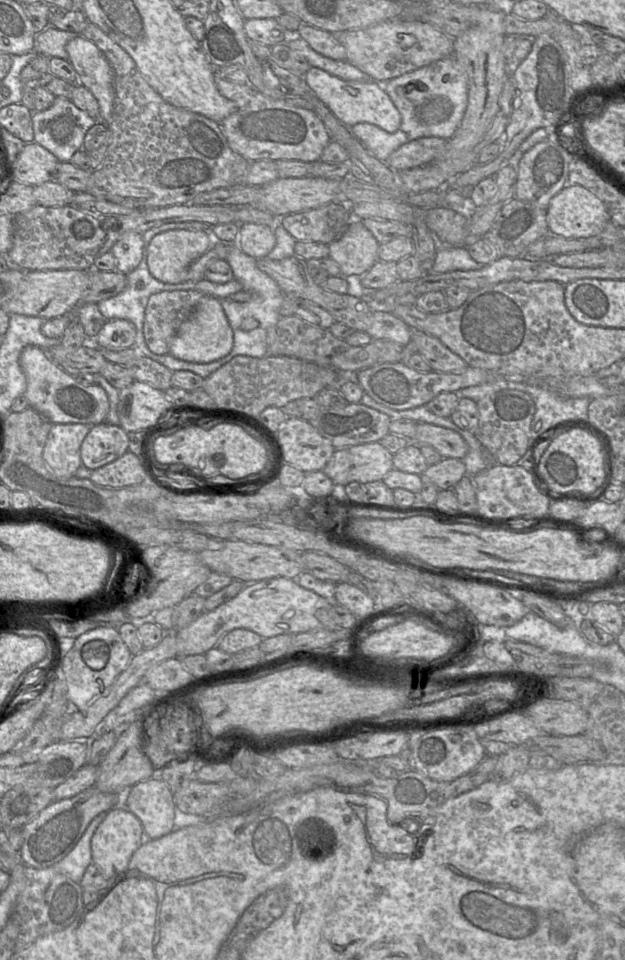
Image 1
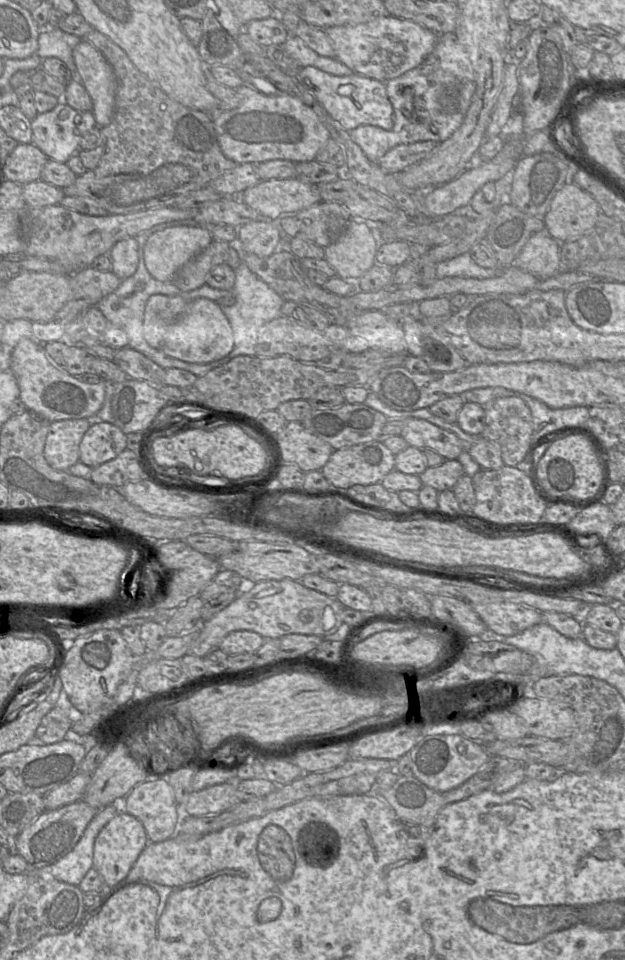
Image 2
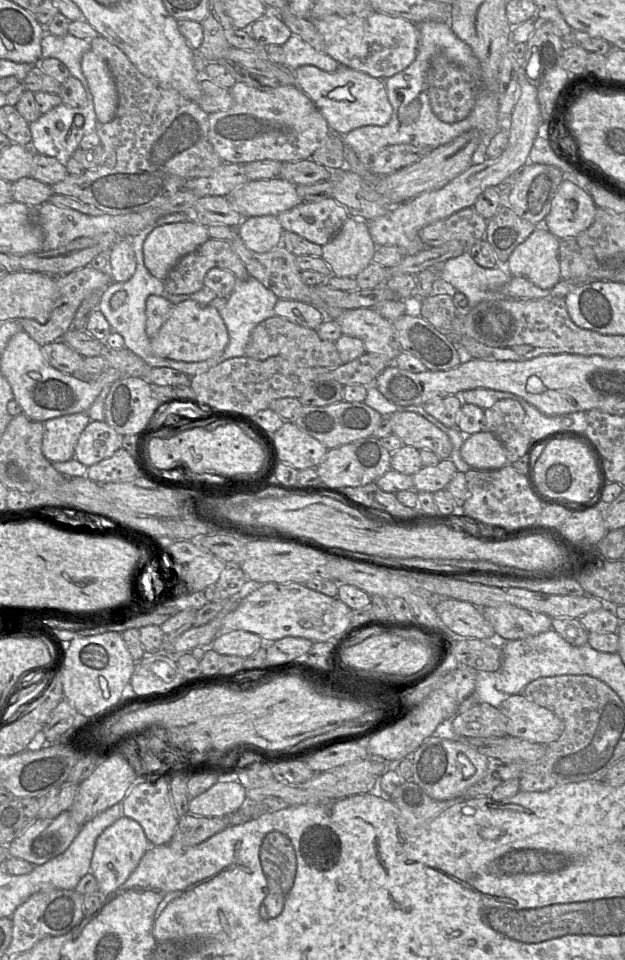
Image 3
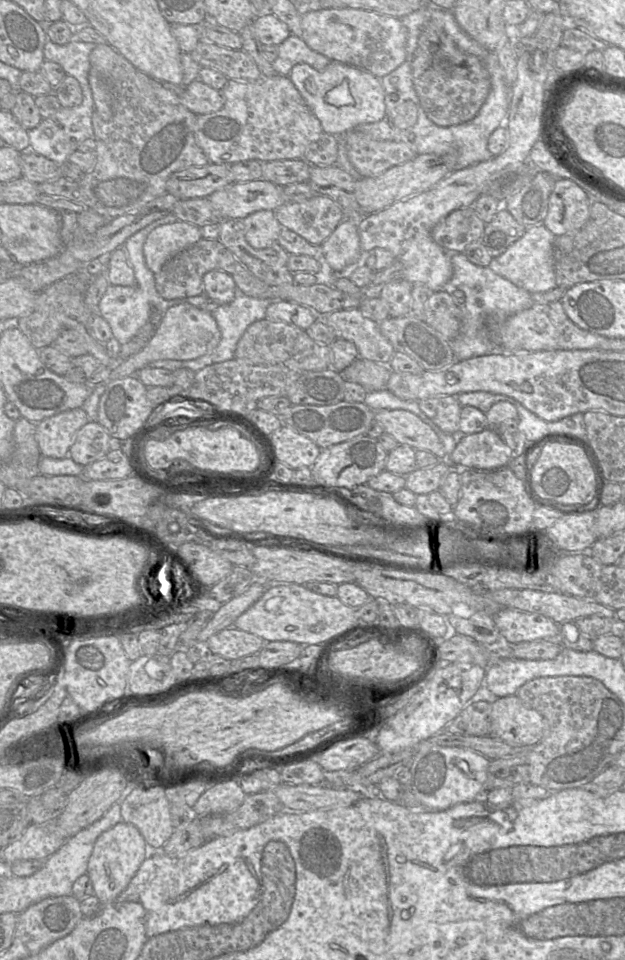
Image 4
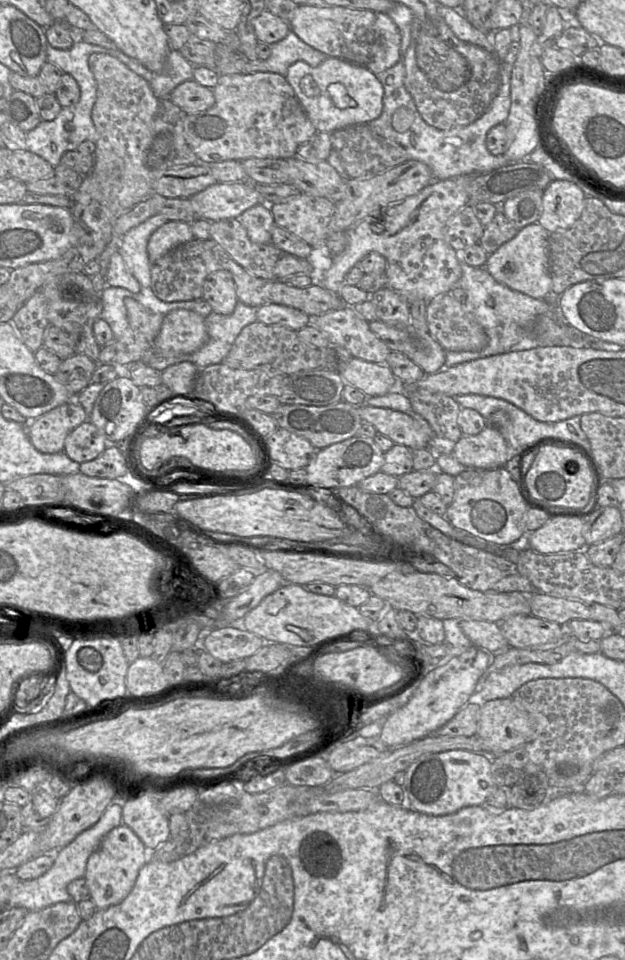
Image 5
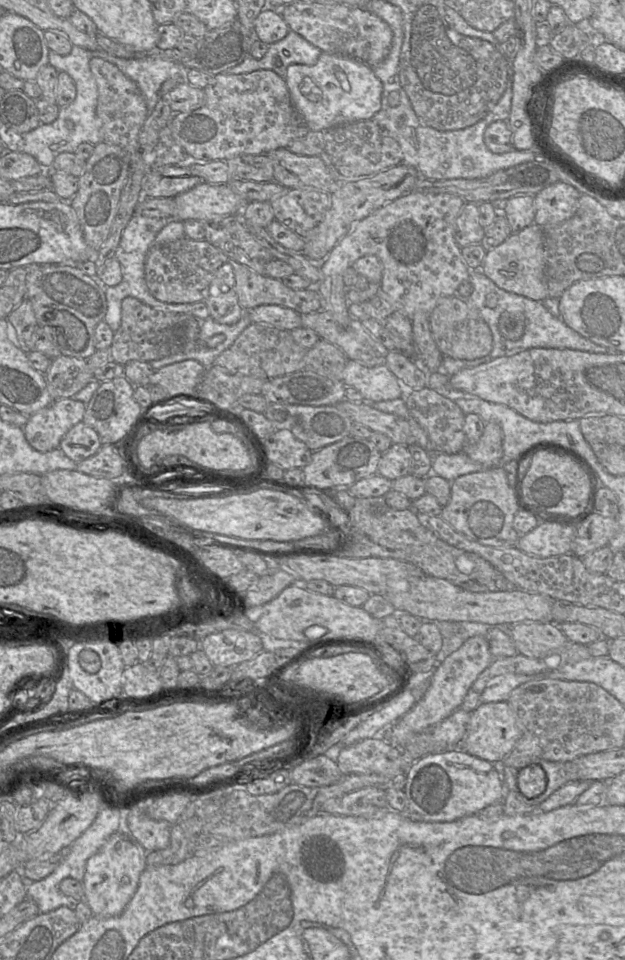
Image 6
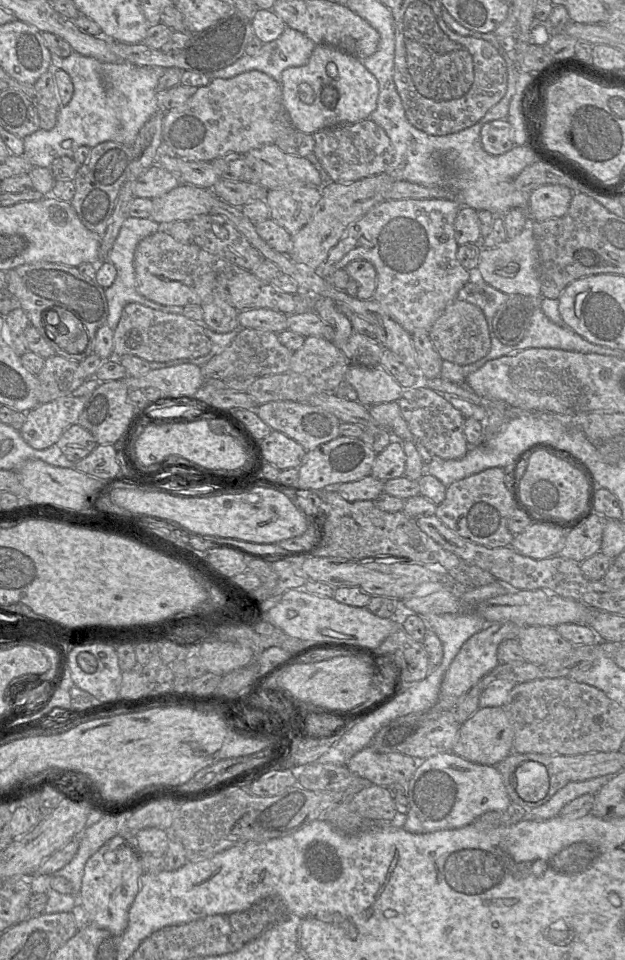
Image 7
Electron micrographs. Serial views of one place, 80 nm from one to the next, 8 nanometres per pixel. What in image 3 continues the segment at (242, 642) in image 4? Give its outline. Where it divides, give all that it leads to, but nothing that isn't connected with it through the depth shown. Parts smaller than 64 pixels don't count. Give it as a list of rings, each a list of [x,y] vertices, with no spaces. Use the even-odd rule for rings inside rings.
[[[233,630],[228,633],[219,633],[210,647],[220,655],[247,658],[265,644],[265,641],[257,634]]]

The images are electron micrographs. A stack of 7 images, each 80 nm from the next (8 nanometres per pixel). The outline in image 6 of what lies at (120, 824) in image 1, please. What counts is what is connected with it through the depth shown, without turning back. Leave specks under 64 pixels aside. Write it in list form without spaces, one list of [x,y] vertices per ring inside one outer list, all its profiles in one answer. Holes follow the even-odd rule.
[[[122,827],[111,834],[102,847],[88,858],[82,883],[84,900],[91,908],[93,916],[112,917],[124,911],[137,890],[141,873],[146,868],[146,854],[141,844]]]

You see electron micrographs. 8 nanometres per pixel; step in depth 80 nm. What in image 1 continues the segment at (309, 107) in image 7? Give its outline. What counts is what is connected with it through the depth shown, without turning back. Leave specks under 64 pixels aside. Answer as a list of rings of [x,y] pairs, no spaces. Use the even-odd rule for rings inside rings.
[[[310,67],[305,73],[307,85],[313,94],[323,102],[339,122],[347,127],[365,122],[376,125],[388,133],[396,132],[401,125],[401,114],[383,88],[382,83],[346,81],[317,67]]]

